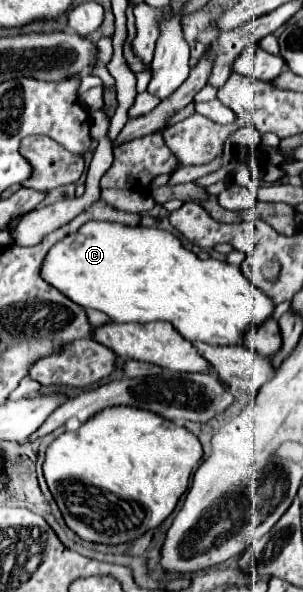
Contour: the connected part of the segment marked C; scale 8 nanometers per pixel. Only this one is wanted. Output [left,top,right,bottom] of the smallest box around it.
[42,221,274,347]

